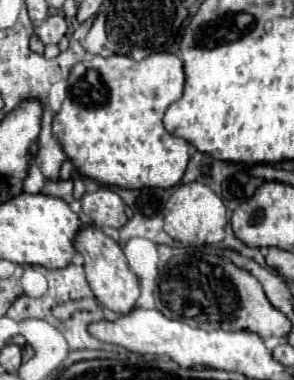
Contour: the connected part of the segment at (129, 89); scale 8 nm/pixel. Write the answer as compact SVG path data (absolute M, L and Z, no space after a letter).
M165 51L153 53L141 61L135 61L127 55L111 55L109 59L103 59L101 55L89 57L95 59L85 59L71 69L67 79L67 97L61 111L53 119L53 135L63 141L63 151L81 175L87 175L105 185L123 189L175 187L189 163L189 143L181 137L173 137L165 129L163 115L167 107L183 93L183 61L176 54Z

